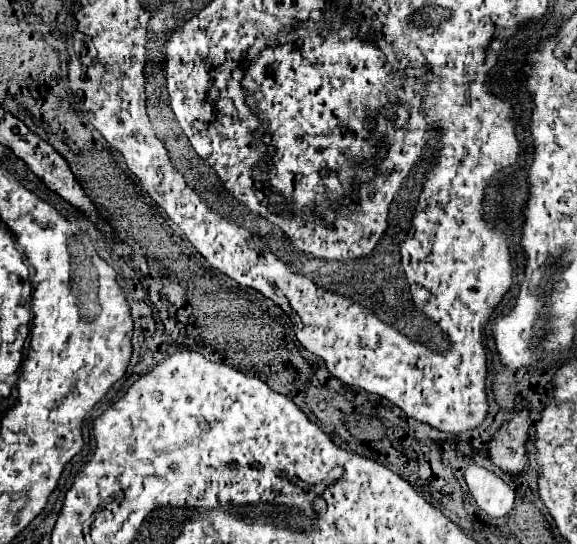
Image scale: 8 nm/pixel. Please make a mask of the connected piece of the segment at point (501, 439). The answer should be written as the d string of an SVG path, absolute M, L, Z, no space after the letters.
M520 410L514 414L514 418L502 426L502 430L494 436L494 440L490 442L490 458L496 466L500 466L504 472L510 474L518 474L526 468L526 448L524 442L528 440L528 412Z

